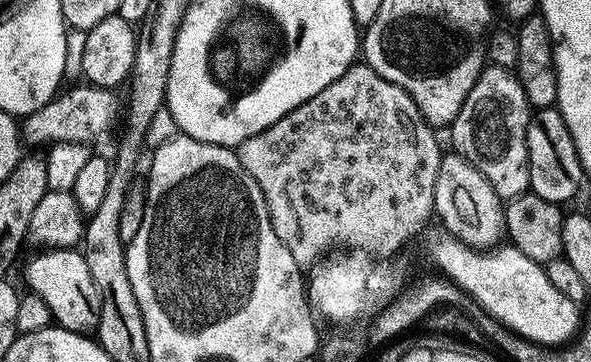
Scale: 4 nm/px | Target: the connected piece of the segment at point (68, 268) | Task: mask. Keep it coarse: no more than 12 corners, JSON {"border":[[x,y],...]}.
{"border":[[78,250],[26,268],[57,327],[93,333],[102,295]]}

